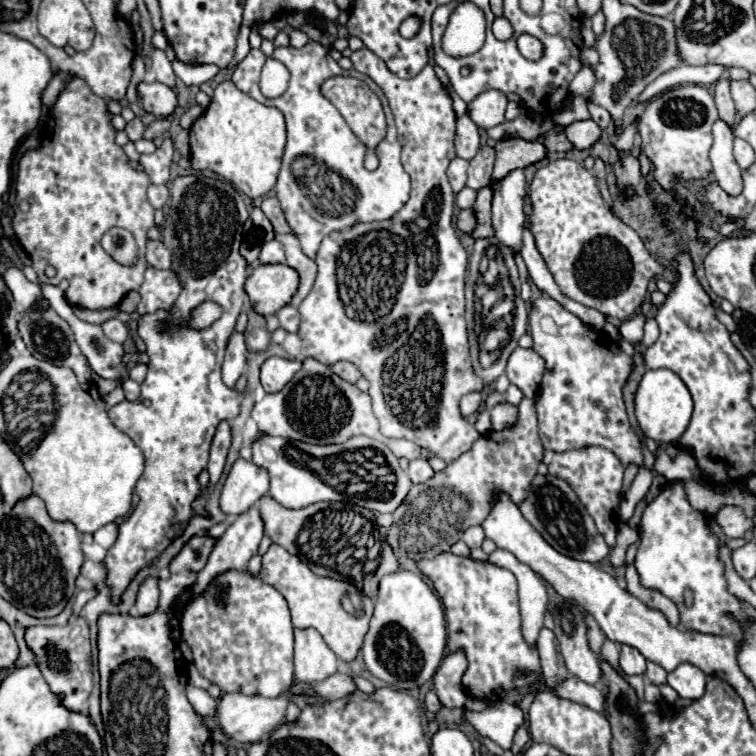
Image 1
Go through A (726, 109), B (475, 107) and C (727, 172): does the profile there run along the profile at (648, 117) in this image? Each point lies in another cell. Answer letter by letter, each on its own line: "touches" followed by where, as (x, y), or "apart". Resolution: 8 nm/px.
A: touches (715, 103)
B: apart
C: touches (711, 145)

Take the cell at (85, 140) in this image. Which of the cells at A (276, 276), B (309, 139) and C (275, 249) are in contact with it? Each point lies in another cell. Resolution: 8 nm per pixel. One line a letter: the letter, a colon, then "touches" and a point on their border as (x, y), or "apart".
A: apart
B: apart
C: apart

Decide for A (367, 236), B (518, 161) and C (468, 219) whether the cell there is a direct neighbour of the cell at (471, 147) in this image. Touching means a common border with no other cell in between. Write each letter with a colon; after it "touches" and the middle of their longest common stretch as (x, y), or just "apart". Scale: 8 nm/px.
A: touches (454, 137)
B: apart
C: apart

